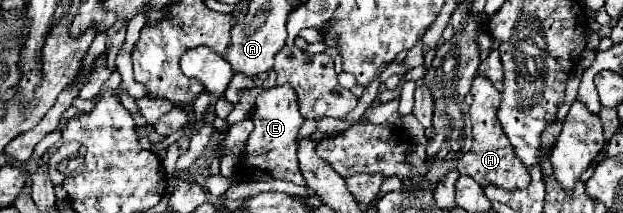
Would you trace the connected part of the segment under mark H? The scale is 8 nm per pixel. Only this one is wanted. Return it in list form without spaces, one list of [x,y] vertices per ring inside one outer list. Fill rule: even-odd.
[[[476,75],[470,87],[470,93],[474,97],[474,103],[470,107],[470,119],[472,119],[472,131],[474,131],[474,143],[470,151],[458,159],[458,171],[460,175],[472,177],[476,183],[492,183],[502,189],[524,189],[530,183],[528,169],[524,169],[524,163],[514,155],[514,147],[504,135],[500,121],[496,119],[496,111],[500,107],[500,93],[492,87],[488,77]]]

